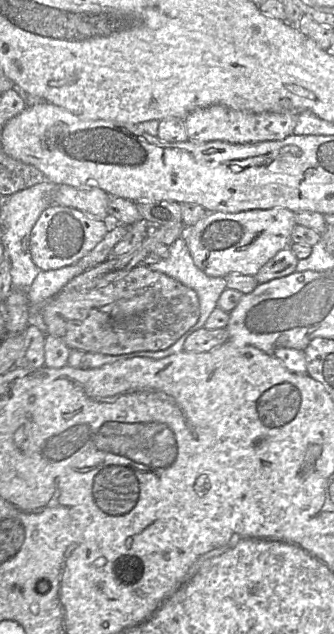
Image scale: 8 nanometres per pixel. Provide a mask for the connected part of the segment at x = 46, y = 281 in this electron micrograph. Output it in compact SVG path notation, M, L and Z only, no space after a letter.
M78 264L48 271L41 270L32 285L26 289L30 314L38 312L39 306L58 294L72 278L84 271Z

